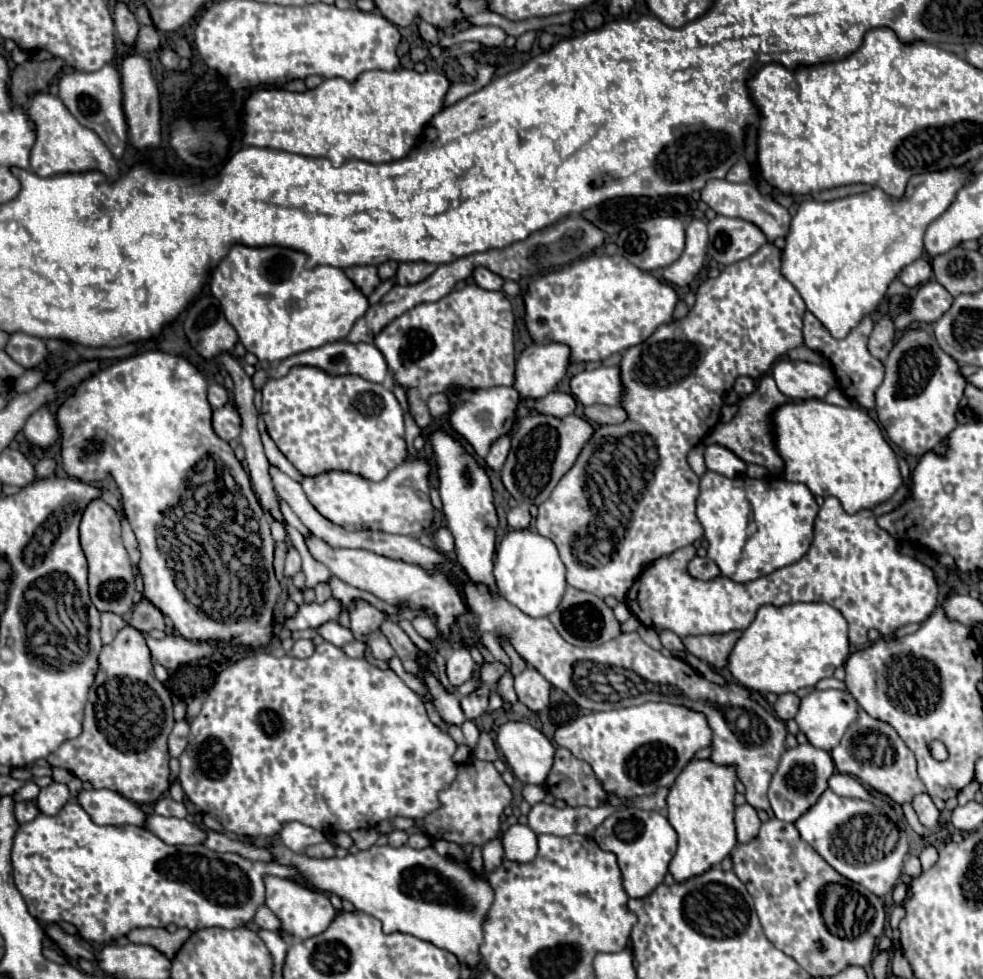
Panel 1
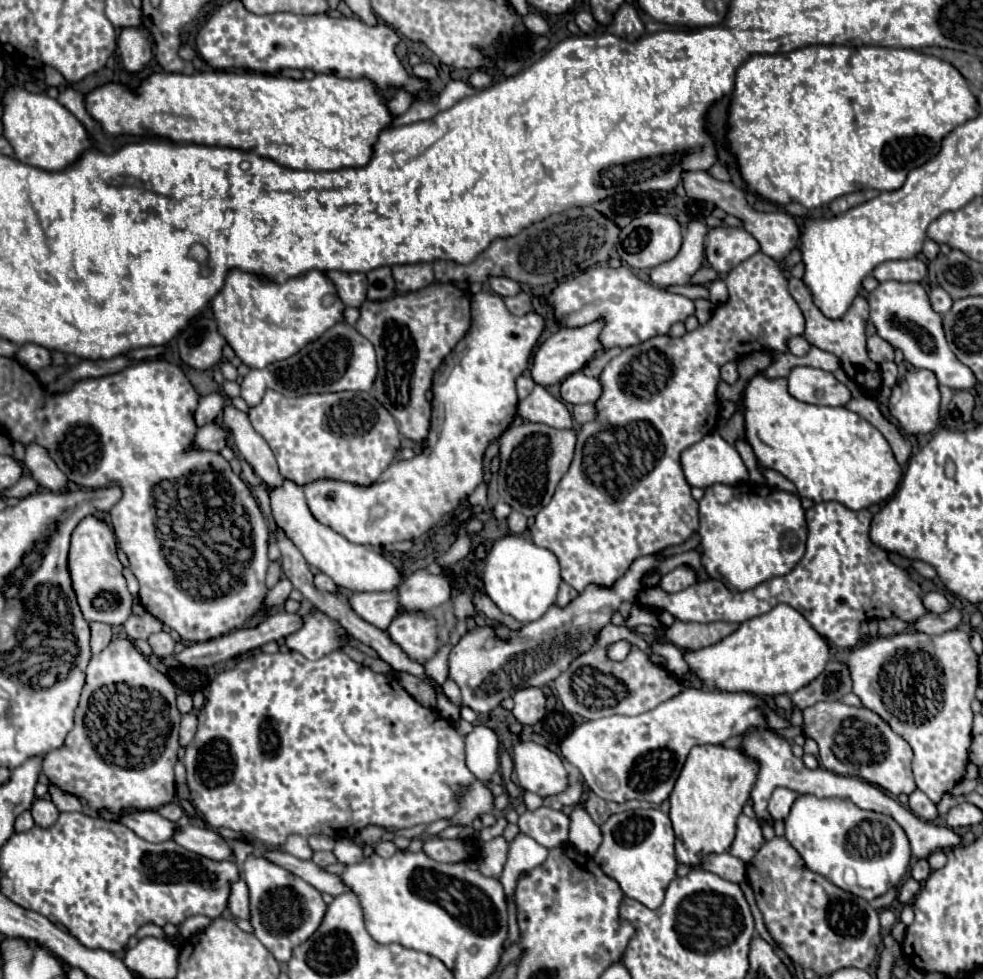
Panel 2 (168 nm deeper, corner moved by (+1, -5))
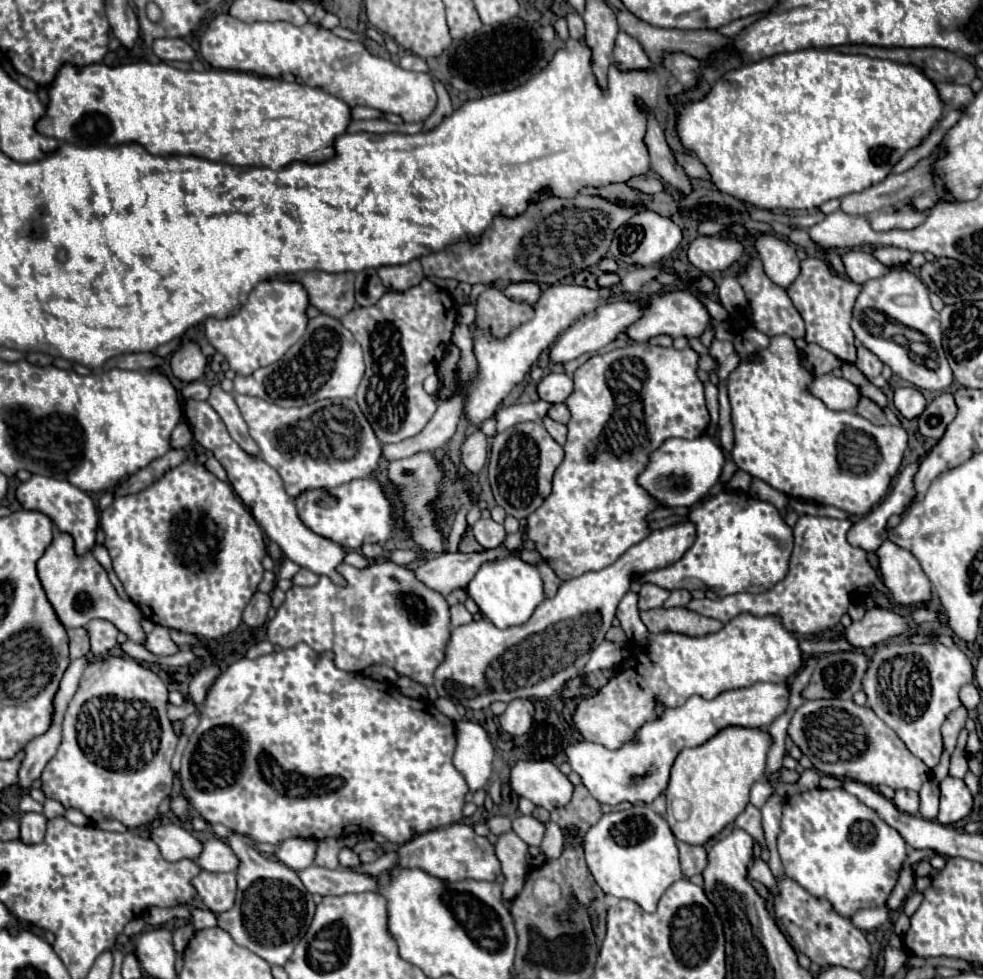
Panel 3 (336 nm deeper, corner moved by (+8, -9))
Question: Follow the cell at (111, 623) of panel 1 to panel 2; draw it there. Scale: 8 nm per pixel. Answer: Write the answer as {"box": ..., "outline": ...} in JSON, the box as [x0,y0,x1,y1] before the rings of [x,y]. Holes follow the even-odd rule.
{"box":[91,622,113,652],"outline":[[[91,622],[91,652],[101,652],[113,640],[113,628],[103,622]]]}

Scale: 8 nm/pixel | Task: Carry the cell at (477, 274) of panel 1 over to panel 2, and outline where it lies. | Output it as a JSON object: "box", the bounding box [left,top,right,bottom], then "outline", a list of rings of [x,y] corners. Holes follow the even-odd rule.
{"box":[489,278,521,298],"outline":[[[489,278],[489,286],[491,286],[491,290],[495,294],[499,294],[503,298],[505,296],[515,296],[515,294],[521,292],[519,284],[513,282],[513,280],[509,280],[509,278]]]}

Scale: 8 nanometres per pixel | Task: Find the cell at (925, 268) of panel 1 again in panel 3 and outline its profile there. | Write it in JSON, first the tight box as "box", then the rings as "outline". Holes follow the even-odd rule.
{"box":[842,252,892,284],"outline":[[[848,252],[842,256],[842,262],[846,266],[846,274],[852,282],[856,284],[864,284],[868,280],[880,278],[884,274],[888,274],[892,268],[882,264],[880,260],[876,260],[870,252]]]}

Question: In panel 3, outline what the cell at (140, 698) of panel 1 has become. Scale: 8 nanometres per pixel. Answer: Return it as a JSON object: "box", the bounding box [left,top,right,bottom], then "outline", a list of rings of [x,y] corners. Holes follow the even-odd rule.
{"box":[42,656,178,828],"outline":[[[108,656],[108,658],[94,658],[86,664],[82,678],[80,678],[80,686],[74,694],[74,698],[70,700],[66,714],[64,714],[64,722],[62,722],[62,742],[60,748],[56,752],[56,756],[46,764],[44,772],[42,772],[42,792],[46,794],[46,798],[54,798],[58,802],[64,804],[64,808],[76,808],[80,810],[84,816],[88,816],[90,820],[102,820],[102,818],[114,818],[120,820],[124,826],[128,828],[140,828],[150,824],[156,816],[158,816],[158,806],[160,802],[172,792],[172,780],[174,780],[174,772],[170,768],[170,760],[174,756],[178,744],[178,736],[172,728],[172,722],[168,720],[168,690],[166,684],[148,668],[144,668],[140,662],[136,662],[130,656]]]}

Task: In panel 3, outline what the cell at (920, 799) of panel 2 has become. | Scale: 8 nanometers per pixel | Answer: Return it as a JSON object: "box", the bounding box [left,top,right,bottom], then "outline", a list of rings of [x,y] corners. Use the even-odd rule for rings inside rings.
{"box":[894,790,920,814],"outline":[[[896,790],[894,804],[896,804],[898,810],[902,810],[906,814],[916,814],[918,812],[918,804],[920,804],[918,792],[914,792],[914,790]]]}

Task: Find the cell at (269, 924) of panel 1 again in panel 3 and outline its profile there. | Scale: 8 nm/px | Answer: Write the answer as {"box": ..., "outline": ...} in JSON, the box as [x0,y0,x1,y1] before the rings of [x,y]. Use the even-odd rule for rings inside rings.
{"box":[192,870,236,914],"outline":[[[202,870],[192,884],[196,886],[202,902],[214,912],[222,914],[228,912],[234,906],[236,898],[236,874],[226,872],[226,874],[212,874]]]}

